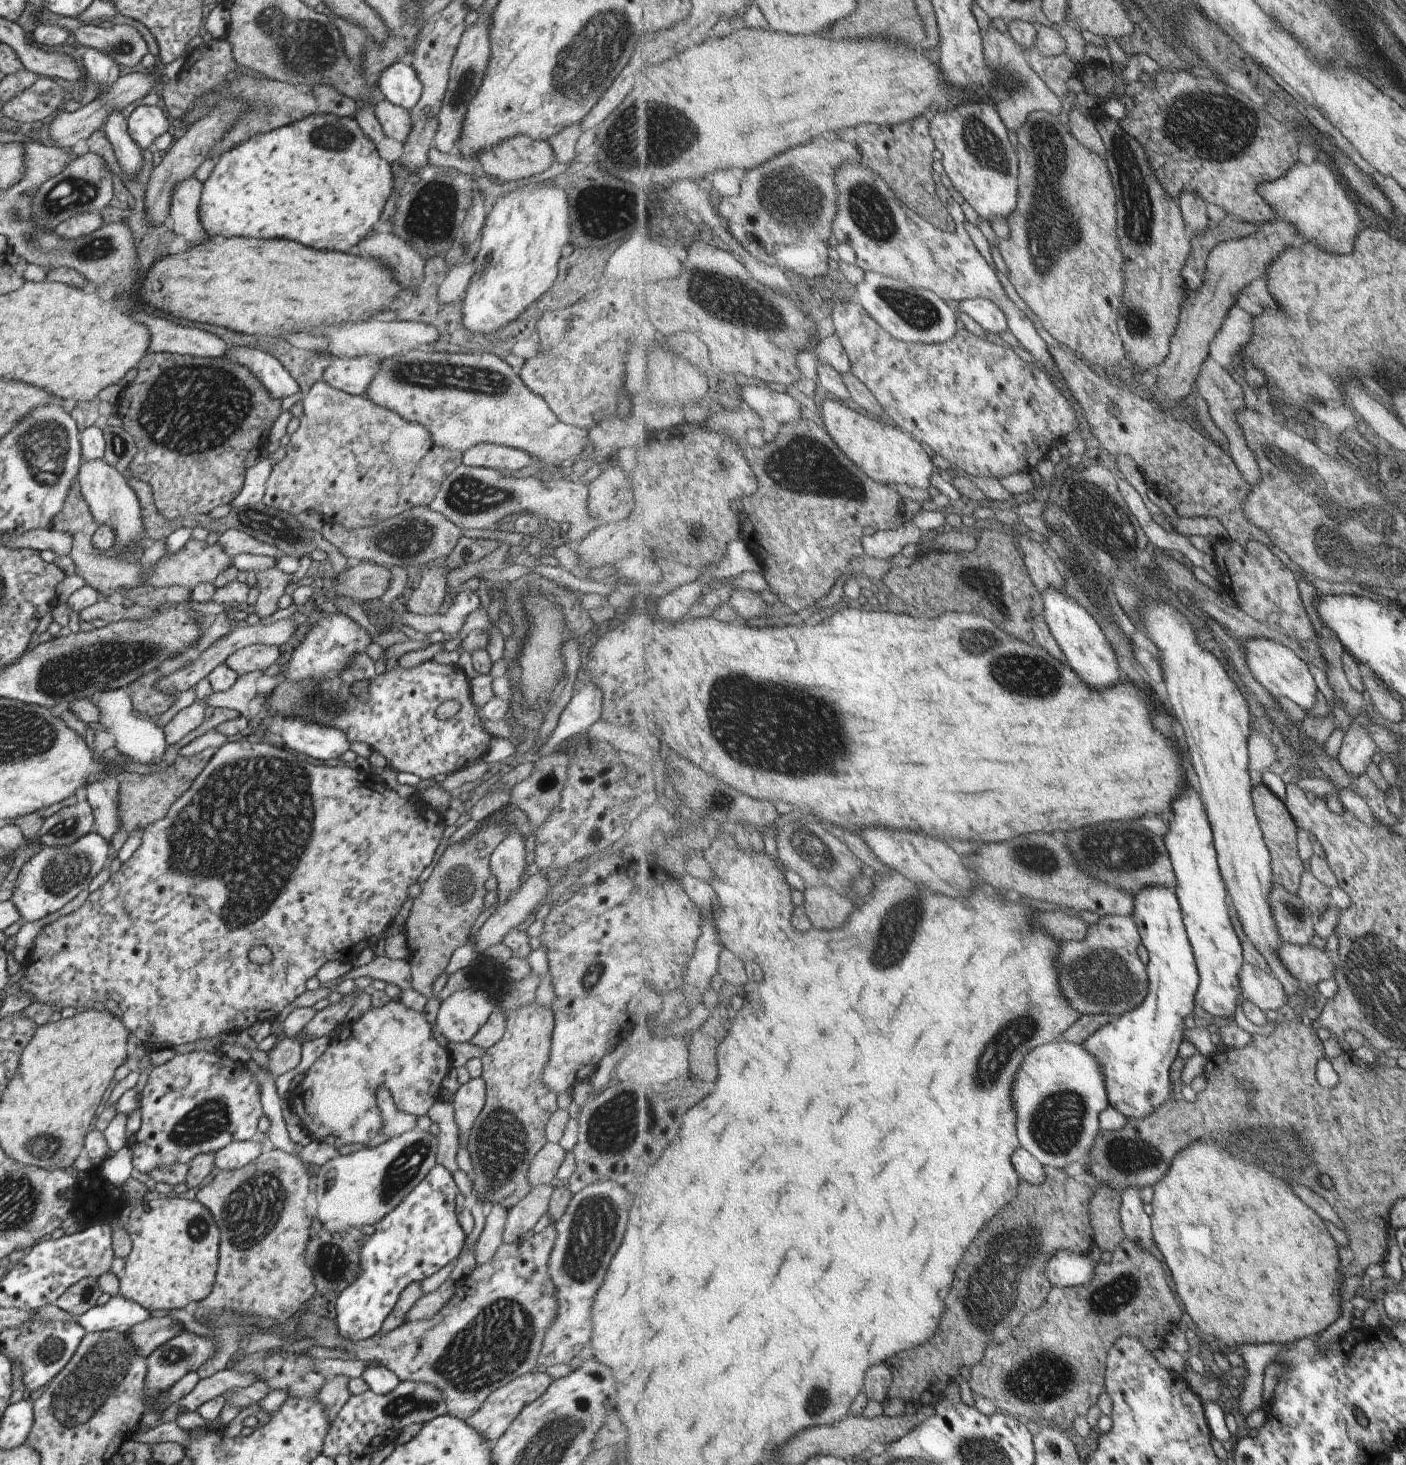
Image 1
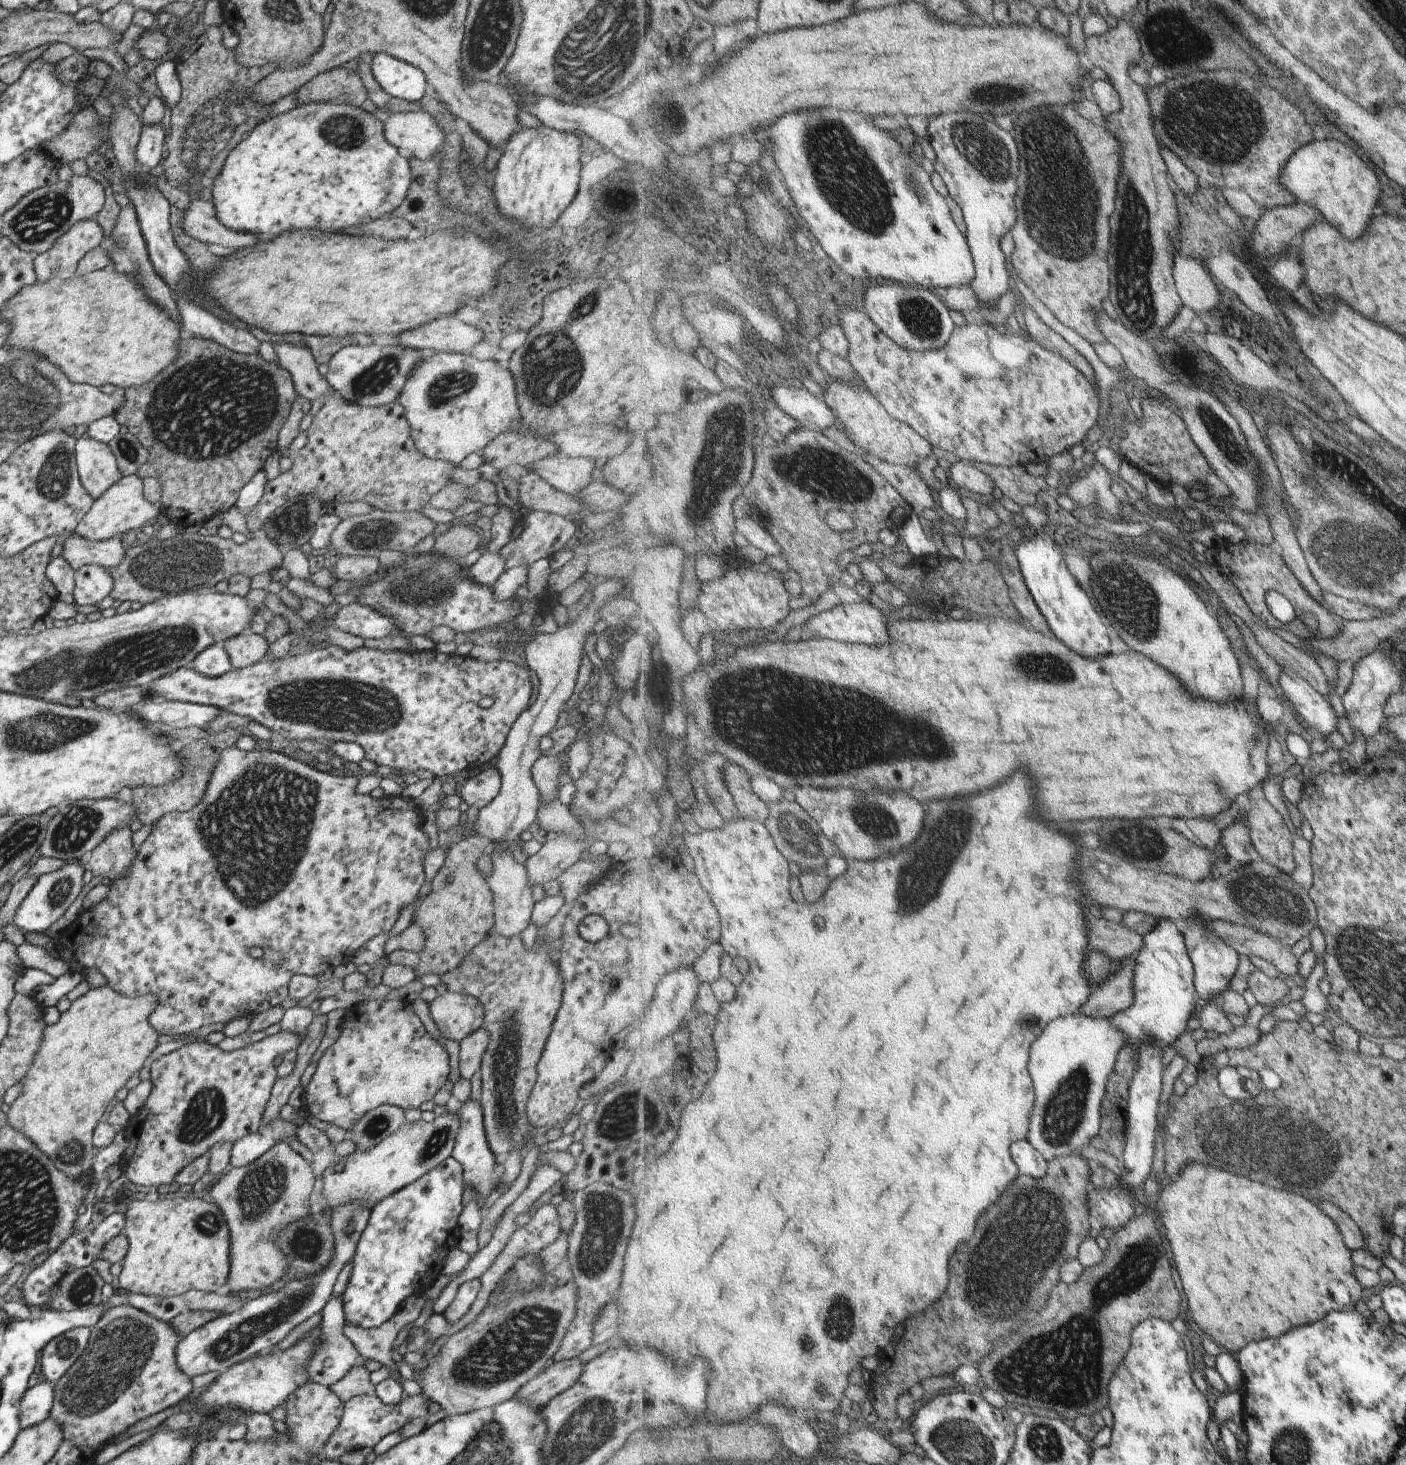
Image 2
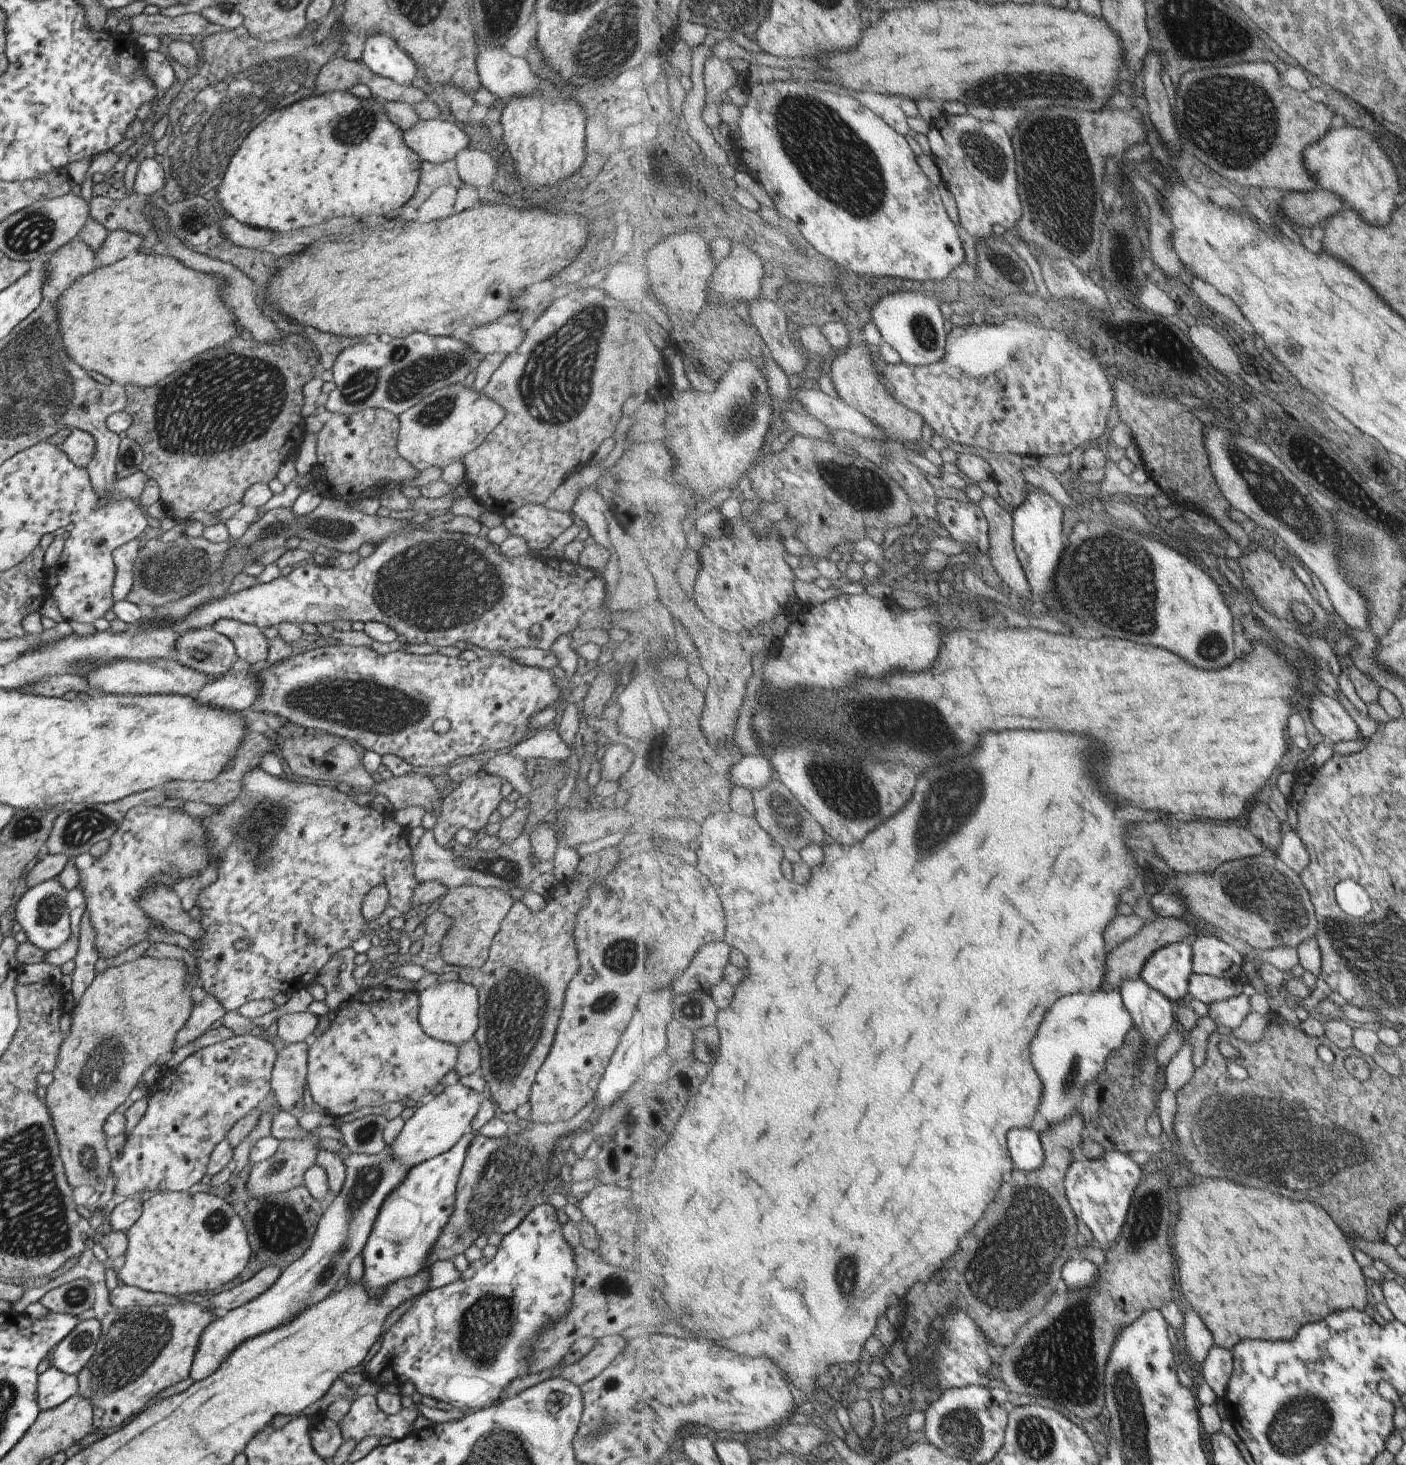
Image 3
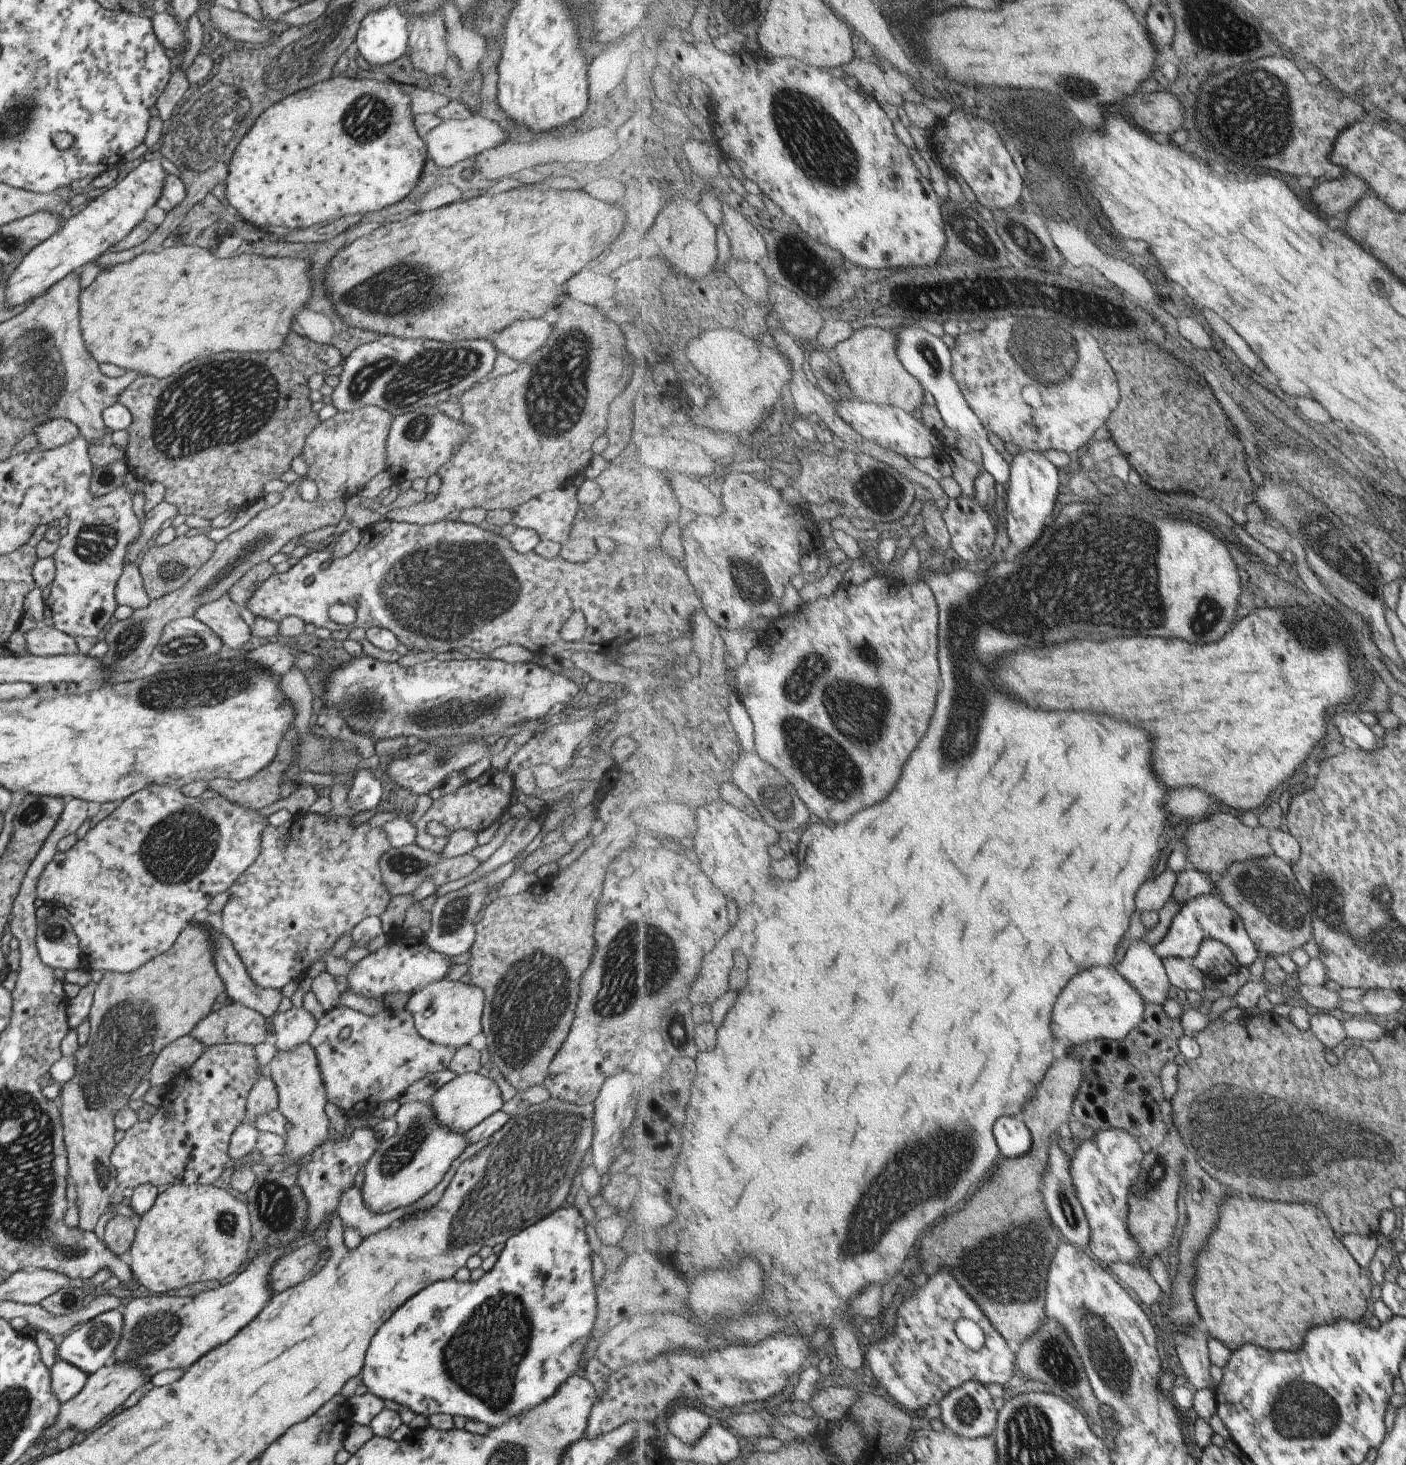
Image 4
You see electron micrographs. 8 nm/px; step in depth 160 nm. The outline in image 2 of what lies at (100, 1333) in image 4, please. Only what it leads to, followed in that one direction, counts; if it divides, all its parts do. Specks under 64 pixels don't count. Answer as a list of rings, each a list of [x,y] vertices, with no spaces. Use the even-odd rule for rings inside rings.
[[[74,1327],[55,1336],[41,1350],[39,1368],[46,1381],[56,1383],[59,1378],[77,1361],[78,1355],[86,1348],[91,1329]]]

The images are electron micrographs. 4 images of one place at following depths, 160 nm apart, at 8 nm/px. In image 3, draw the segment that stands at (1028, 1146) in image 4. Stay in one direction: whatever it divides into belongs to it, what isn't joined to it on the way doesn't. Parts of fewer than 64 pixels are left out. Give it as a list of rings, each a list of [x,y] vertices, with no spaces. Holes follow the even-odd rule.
[[[1031,1128],[1016,1129],[1010,1134],[1010,1150],[1016,1168],[1023,1171],[1039,1171],[1046,1162],[1046,1151],[1040,1132]]]

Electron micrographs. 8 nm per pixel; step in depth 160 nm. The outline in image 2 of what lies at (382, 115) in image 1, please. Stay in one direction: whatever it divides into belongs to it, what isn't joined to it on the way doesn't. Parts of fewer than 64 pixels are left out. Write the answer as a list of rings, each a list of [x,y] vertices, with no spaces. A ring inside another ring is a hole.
[[[421,109],[392,113],[383,125],[386,140],[408,158],[435,156],[445,140],[434,117]]]

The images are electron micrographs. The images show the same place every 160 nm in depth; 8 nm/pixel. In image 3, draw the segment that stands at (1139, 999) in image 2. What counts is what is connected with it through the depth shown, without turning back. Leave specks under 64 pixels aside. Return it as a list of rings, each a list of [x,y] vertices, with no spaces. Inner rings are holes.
[[[1182,941],[1157,950],[1150,957],[1143,970],[1143,979],[1177,1005],[1182,1003],[1184,998],[1191,993],[1191,981],[1196,973],[1193,944],[1194,941]]]

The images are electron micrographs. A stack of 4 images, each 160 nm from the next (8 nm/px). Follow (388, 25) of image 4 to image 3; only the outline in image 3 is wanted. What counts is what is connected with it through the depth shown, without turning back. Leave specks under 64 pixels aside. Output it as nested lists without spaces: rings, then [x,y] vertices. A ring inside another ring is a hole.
[[[380,33],[366,39],[361,57],[374,74],[397,82],[399,85],[412,85],[416,75],[415,62],[387,34]]]

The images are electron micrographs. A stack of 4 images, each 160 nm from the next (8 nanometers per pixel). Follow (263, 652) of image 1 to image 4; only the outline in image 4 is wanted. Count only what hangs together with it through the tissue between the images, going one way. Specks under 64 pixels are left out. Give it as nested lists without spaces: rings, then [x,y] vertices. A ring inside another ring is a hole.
[[[227,593],[218,600],[201,606],[201,608],[194,613],[194,618],[200,620],[200,622],[203,622],[206,626],[209,626],[216,634],[218,634],[221,641],[223,644],[226,644],[226,646],[229,646],[234,650],[242,650],[242,648],[249,649],[256,642],[253,641],[251,629],[242,619],[240,610],[241,607],[238,606]]]

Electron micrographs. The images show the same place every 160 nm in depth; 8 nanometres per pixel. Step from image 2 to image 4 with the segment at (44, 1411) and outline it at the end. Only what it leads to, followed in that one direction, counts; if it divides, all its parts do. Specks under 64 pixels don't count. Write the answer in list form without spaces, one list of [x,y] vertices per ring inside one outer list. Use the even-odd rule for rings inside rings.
[[[58,1360],[50,1369],[51,1391],[56,1398],[65,1403],[76,1396],[86,1384],[87,1374],[69,1362]]]

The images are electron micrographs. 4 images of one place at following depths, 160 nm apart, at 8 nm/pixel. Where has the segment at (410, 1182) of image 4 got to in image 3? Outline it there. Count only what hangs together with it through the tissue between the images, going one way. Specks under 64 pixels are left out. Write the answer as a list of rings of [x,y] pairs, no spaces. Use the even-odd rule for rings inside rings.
[[[389,1146],[378,1155],[345,1152],[342,1158],[346,1174],[341,1191],[323,1208],[309,1249],[298,1260],[286,1265],[270,1288],[246,1304],[216,1316],[206,1325],[195,1350],[189,1374],[192,1380],[202,1380],[214,1374],[244,1341],[290,1324],[304,1312],[304,1308],[312,1308],[326,1300],[350,1268],[349,1264],[361,1254],[381,1204],[394,1188],[401,1185],[410,1169],[395,1160]]]

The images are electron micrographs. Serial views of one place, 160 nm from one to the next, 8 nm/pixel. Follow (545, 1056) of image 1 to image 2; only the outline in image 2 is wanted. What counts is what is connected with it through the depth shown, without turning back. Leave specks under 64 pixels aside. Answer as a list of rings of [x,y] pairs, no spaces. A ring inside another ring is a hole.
[[[492,931],[469,952],[462,966],[440,975],[450,990],[460,990],[460,984],[464,984],[464,988],[477,997],[485,1010],[482,1027],[490,1033],[490,1042],[479,1068],[482,1078],[480,1101],[485,1135],[499,1163],[504,1162],[512,1150],[521,1149],[521,1154],[527,1152],[528,1144],[524,1141],[524,1133],[530,1131],[532,1134],[534,1130],[527,1117],[527,1100],[537,1079],[538,1061],[553,1029],[556,1013],[561,1007],[563,980],[557,958],[556,964],[552,964],[546,954],[545,940],[546,934],[540,931],[532,951],[528,952],[520,937],[506,938]]]

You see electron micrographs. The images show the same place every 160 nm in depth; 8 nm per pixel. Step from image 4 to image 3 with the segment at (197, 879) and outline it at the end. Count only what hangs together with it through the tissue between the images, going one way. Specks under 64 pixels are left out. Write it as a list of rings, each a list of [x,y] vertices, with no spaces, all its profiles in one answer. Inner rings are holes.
[[[139,806],[131,808],[124,816],[124,820],[120,823],[116,834],[113,834],[109,841],[111,843],[110,850],[100,860],[95,860],[89,852],[84,852],[77,856],[74,866],[80,871],[80,884],[77,888],[84,890],[86,896],[86,909],[91,914],[91,923],[96,929],[95,951],[99,957],[113,959],[127,948],[137,944],[143,938],[148,936],[151,944],[157,942],[165,942],[176,944],[185,948],[187,951],[191,948],[191,942],[188,937],[182,933],[173,932],[166,935],[168,928],[150,928],[150,922],[159,922],[150,919],[144,914],[144,911],[137,905],[137,896],[141,895],[141,890],[152,883],[158,881],[169,887],[183,881],[192,876],[202,874],[205,868],[210,864],[208,852],[205,850],[207,839],[207,830],[201,822],[203,818],[190,818],[182,812],[174,812],[173,809],[156,808]],[[207,994],[204,1000],[191,1010],[190,1016],[181,1031],[176,1033],[174,1051],[199,1039],[216,1020],[220,1020],[224,1016],[224,1013],[226,1011],[218,999]]]

